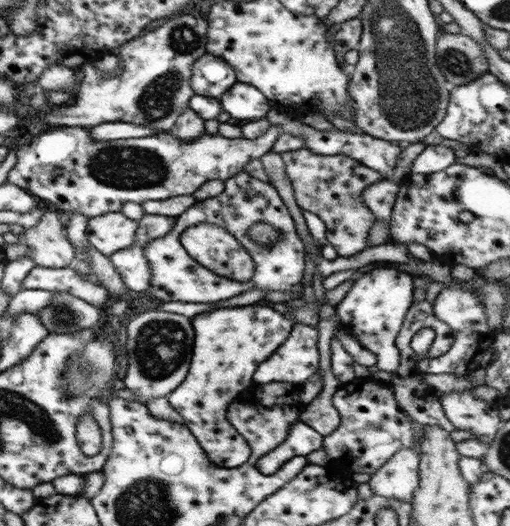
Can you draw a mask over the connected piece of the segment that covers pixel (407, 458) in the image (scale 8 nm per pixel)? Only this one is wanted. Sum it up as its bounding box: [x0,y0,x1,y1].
[368,449,420,504]

